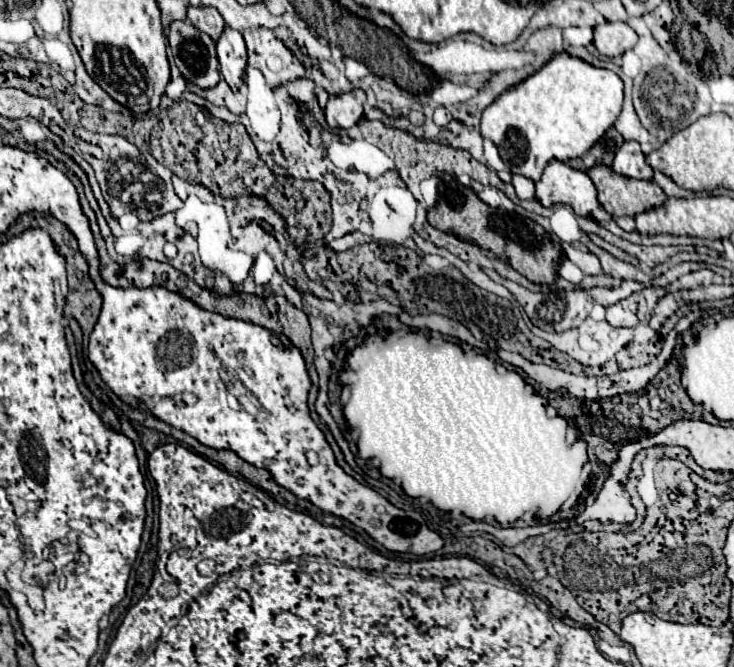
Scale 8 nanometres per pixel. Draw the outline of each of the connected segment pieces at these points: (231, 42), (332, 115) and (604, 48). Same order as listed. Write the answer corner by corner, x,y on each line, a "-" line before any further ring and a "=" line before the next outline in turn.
226,26
216,42
218,46
218,60
220,60
220,70
224,80
230,84
232,90
236,90
242,82
242,74
246,68
246,44
244,38
238,30
=
354,88
350,92
330,96
326,106
326,120
332,128
350,128
364,116
364,104
366,104
366,92
360,88
=
606,22
594,28
594,46
604,56
622,56
626,50
634,48
638,34
626,22

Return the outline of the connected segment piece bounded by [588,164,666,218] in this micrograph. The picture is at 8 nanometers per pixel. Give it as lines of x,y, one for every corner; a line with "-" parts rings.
592,166
588,170
596,190
598,202
610,216
636,216
644,208
664,204
666,194
654,180
636,180
616,174
610,166

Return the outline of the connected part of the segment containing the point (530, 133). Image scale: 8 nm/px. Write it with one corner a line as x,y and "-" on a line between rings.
568,52
554,54
550,62
546,62
538,72
530,74
526,80
518,82
510,90
502,92
492,104
488,104
482,112
480,132
484,138
492,140
498,146
498,152
510,172
522,174
530,180
538,180
544,164
556,158
568,162
570,158
582,156
586,150
594,146
602,138
602,134
614,124
622,110
622,80
606,68
596,68
582,58
576,58

